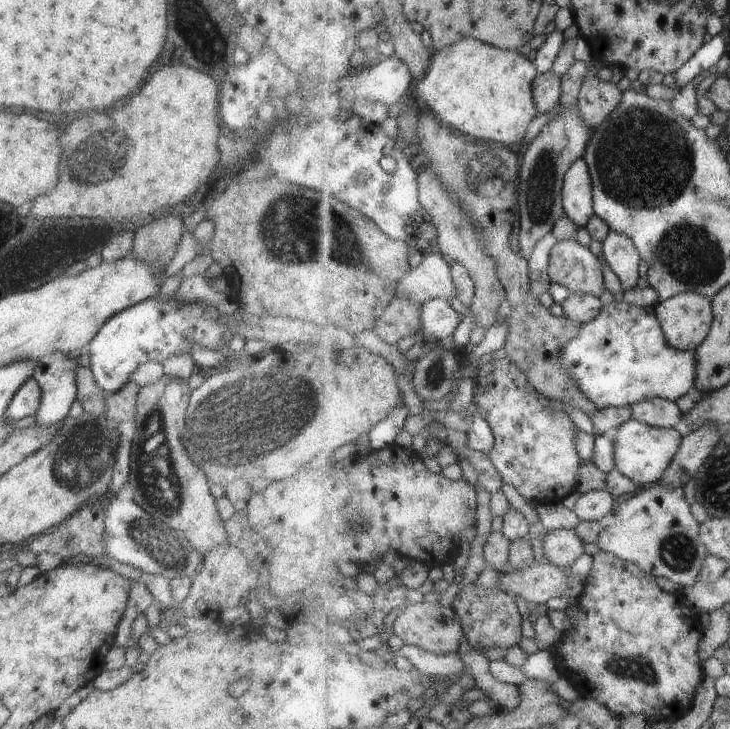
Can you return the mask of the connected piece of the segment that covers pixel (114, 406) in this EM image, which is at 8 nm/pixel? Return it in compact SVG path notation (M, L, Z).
M132 381L126 383L118 392L105 397L106 416L114 423L135 422L136 401L141 386Z

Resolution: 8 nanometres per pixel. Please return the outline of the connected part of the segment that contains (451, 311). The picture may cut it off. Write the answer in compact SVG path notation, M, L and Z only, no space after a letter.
M434 299L423 305L423 328L419 334L434 345L441 339L452 339L452 334L458 330L460 318L458 305L444 299Z

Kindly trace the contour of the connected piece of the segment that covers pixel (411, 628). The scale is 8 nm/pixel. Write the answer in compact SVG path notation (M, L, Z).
M438 602L411 603L399 613L392 626L392 633L399 636L405 644L416 645L435 654L458 652L464 640L465 627L457 610L442 606Z

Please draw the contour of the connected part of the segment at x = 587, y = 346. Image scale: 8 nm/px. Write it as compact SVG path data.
M625 301L605 306L596 320L582 326L580 336L565 348L565 363L599 408L634 406L654 397L676 401L698 392L698 351L681 351L671 345L657 313Z

